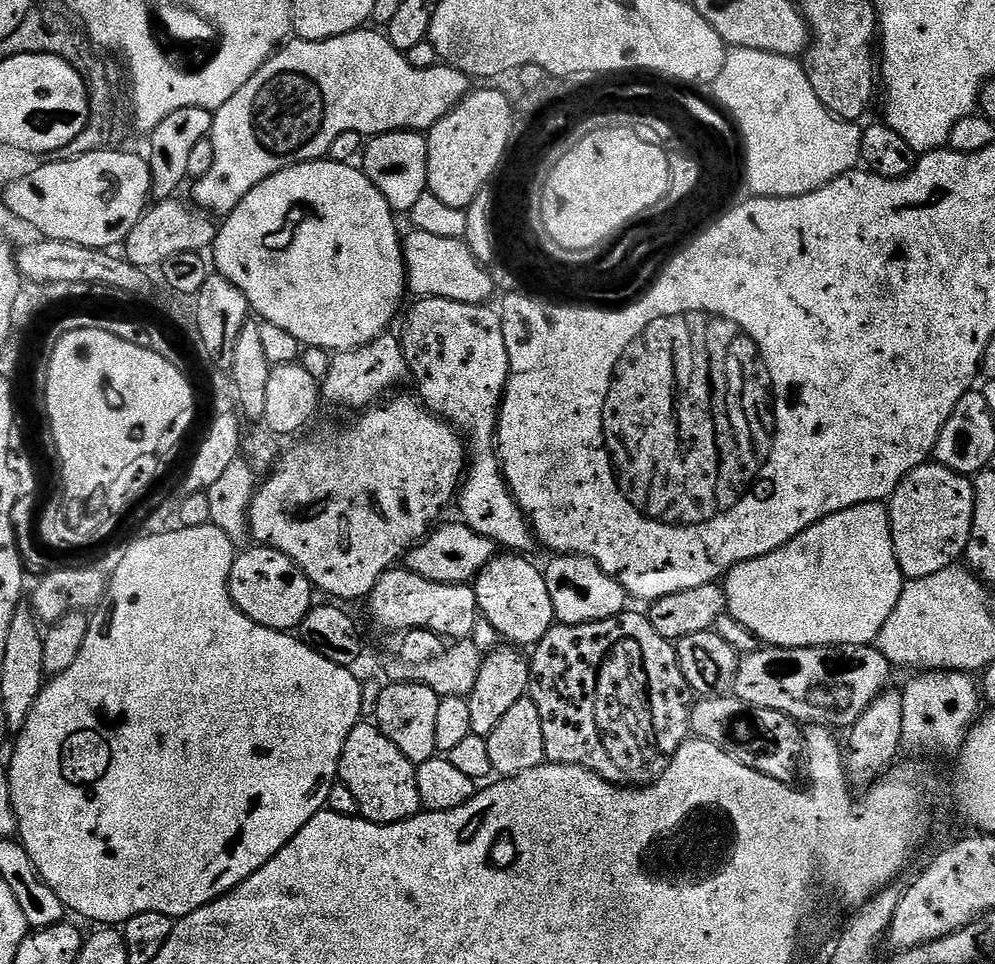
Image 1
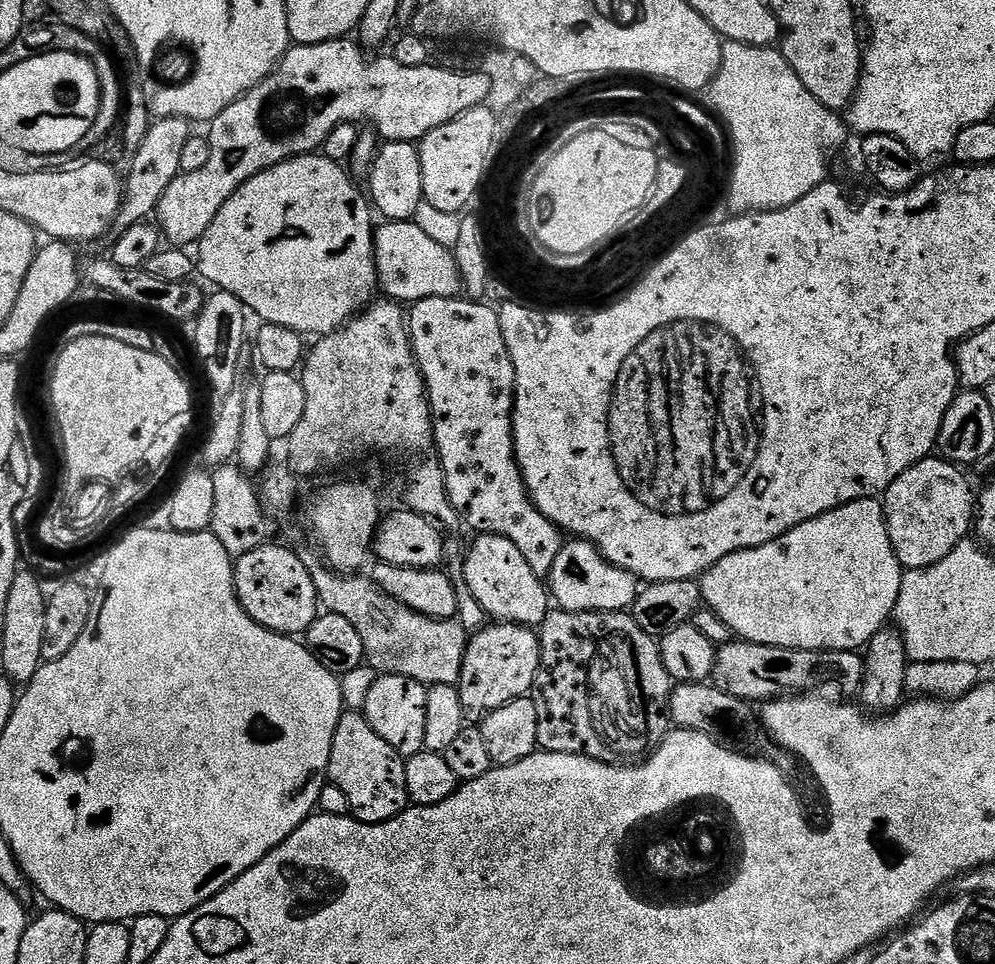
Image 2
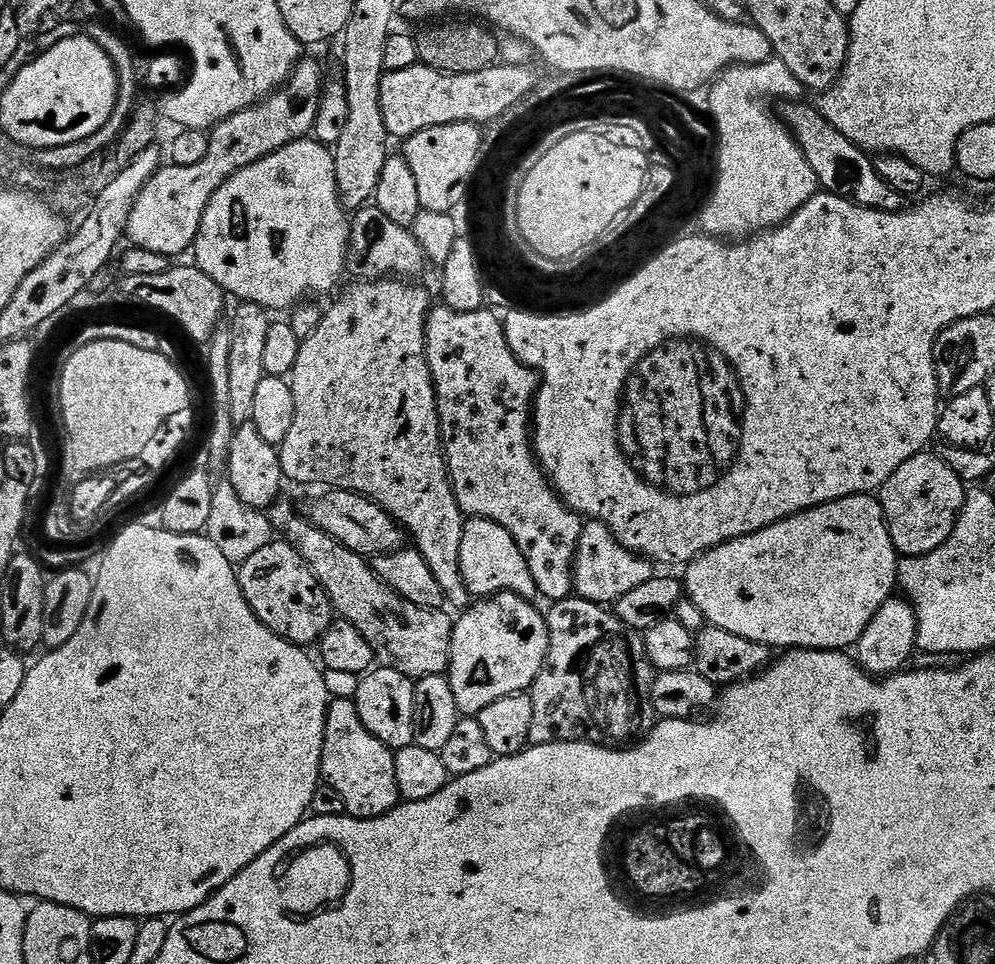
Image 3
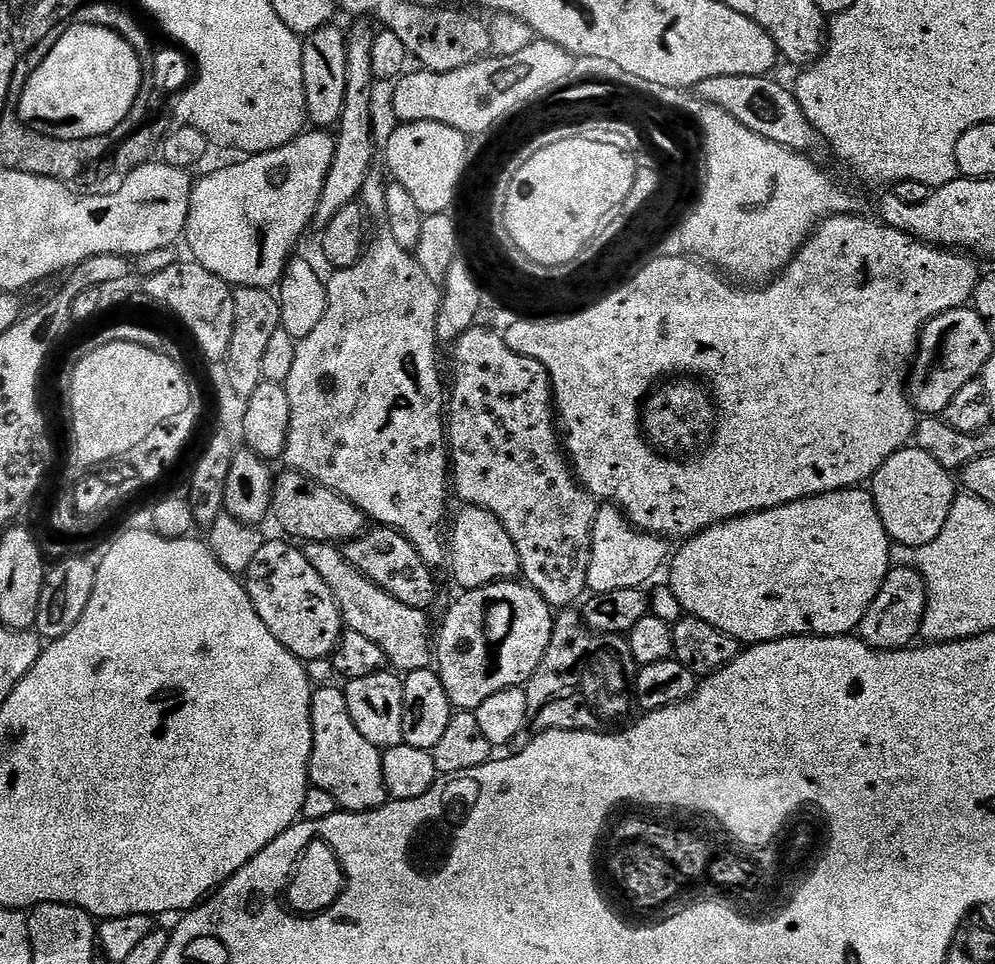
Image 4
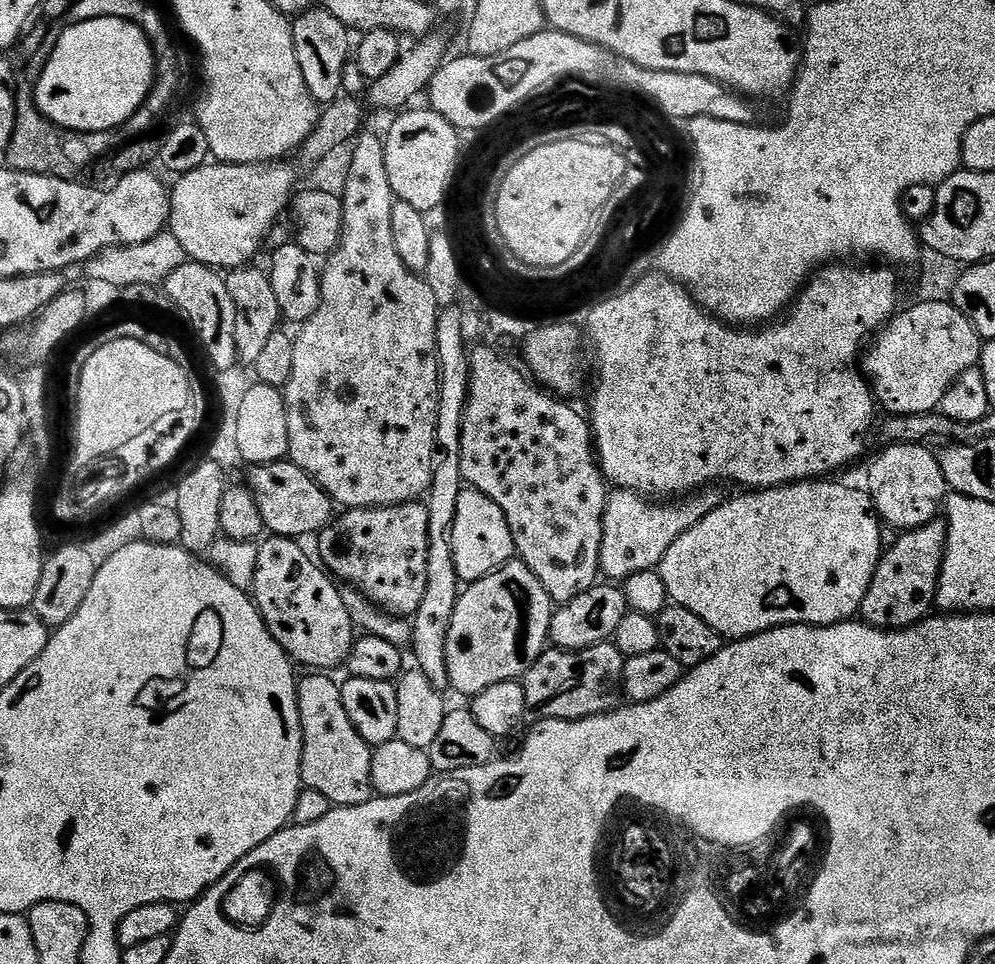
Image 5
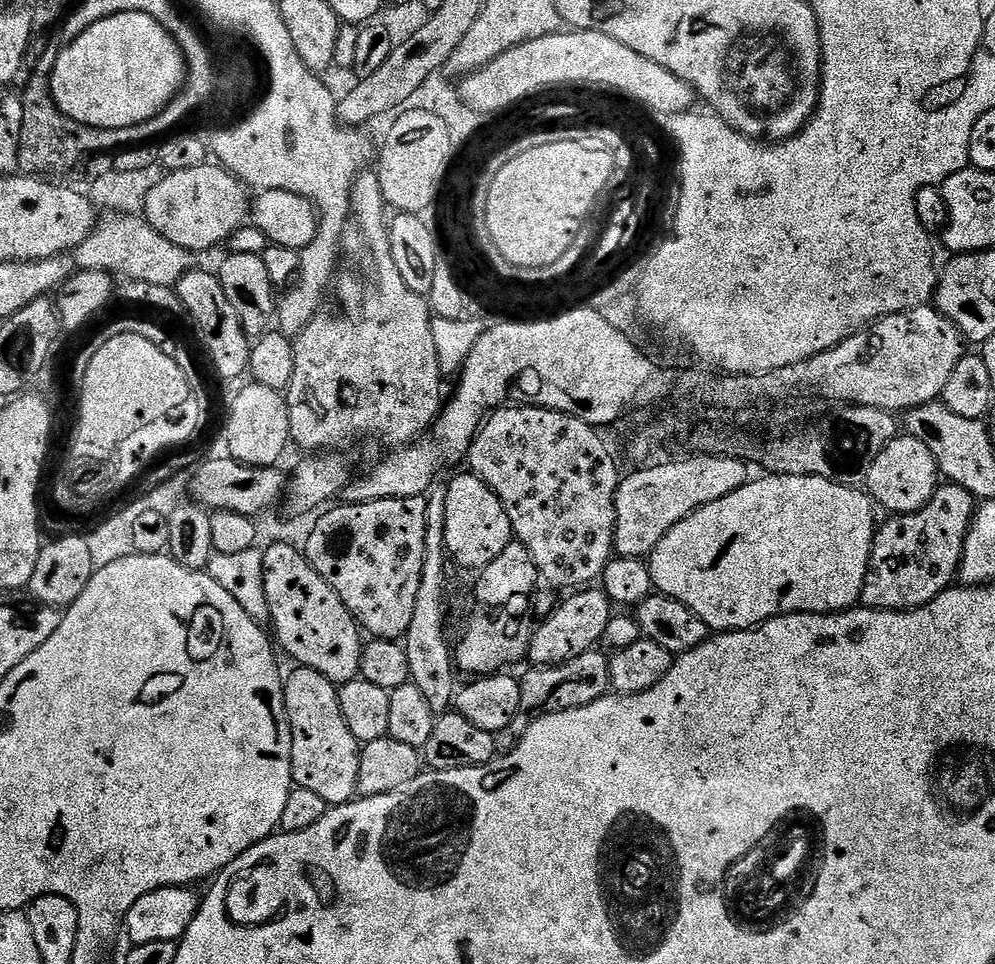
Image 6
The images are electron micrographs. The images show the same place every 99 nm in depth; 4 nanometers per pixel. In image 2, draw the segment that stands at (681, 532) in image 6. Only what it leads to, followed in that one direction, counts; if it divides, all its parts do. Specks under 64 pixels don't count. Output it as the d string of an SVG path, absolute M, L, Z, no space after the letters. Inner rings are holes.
M873 498L843 504L818 518L810 518L810 522L802 522L802 526L794 526L786 534L774 538L774 542L766 542L757 548L747 548L730 554L726 558L722 558L722 562L710 566L710 570L706 570L703 576L699 577L698 583L703 603L710 611L716 612L718 618L722 618L722 622L726 622L726 626L730 626L730 630L741 640L748 640L751 644L793 648L803 652L854 652L867 649L874 634L881 632L893 619L903 577L904 572L894 554L894 546L890 542L883 503L879 499Z

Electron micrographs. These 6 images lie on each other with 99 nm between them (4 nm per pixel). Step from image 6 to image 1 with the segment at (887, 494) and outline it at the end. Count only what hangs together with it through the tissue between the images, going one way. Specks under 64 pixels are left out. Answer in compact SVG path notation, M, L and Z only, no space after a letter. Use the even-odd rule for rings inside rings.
M929 462L918 466L892 492L887 505L888 517L892 523L892 541L894 554L898 558L898 566L902 570L905 581L918 578L930 578L930 574L938 574L938 570L946 570L957 563L956 560L965 555L972 533L974 522L974 502L976 490L973 481L961 472L950 470L946 466Z

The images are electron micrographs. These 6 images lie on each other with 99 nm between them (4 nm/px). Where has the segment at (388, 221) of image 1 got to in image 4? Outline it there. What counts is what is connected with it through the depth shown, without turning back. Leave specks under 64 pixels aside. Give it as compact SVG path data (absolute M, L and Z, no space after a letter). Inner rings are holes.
M308 130L281 148L240 158L229 168L220 168L201 180L199 177L192 185L190 210L183 234L192 251L189 252L191 259L236 288L275 289L293 255L292 247L303 238L304 231L309 231L335 150L336 136L331 131Z

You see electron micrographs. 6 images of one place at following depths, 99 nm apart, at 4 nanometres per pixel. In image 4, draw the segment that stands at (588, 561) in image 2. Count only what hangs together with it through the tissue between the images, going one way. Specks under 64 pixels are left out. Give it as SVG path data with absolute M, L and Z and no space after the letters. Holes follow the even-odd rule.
M601 503L596 509L594 518L594 530L592 531L592 541L590 542L590 566L588 567L588 587L589 593L601 596L610 594L610 590L630 590L631 588L644 588L651 585L656 575L669 563L670 548L669 541L662 536L654 536L650 532L642 532L635 528L628 517L620 511L614 504Z

